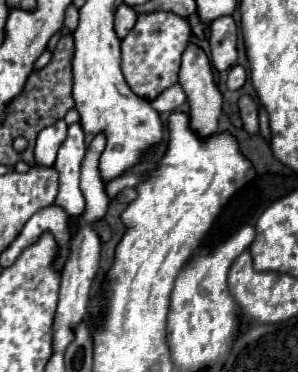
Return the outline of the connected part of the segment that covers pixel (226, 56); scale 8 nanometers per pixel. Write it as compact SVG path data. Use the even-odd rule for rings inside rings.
M220 16L210 24L211 63L218 72L232 68L238 60L238 27L232 16Z

